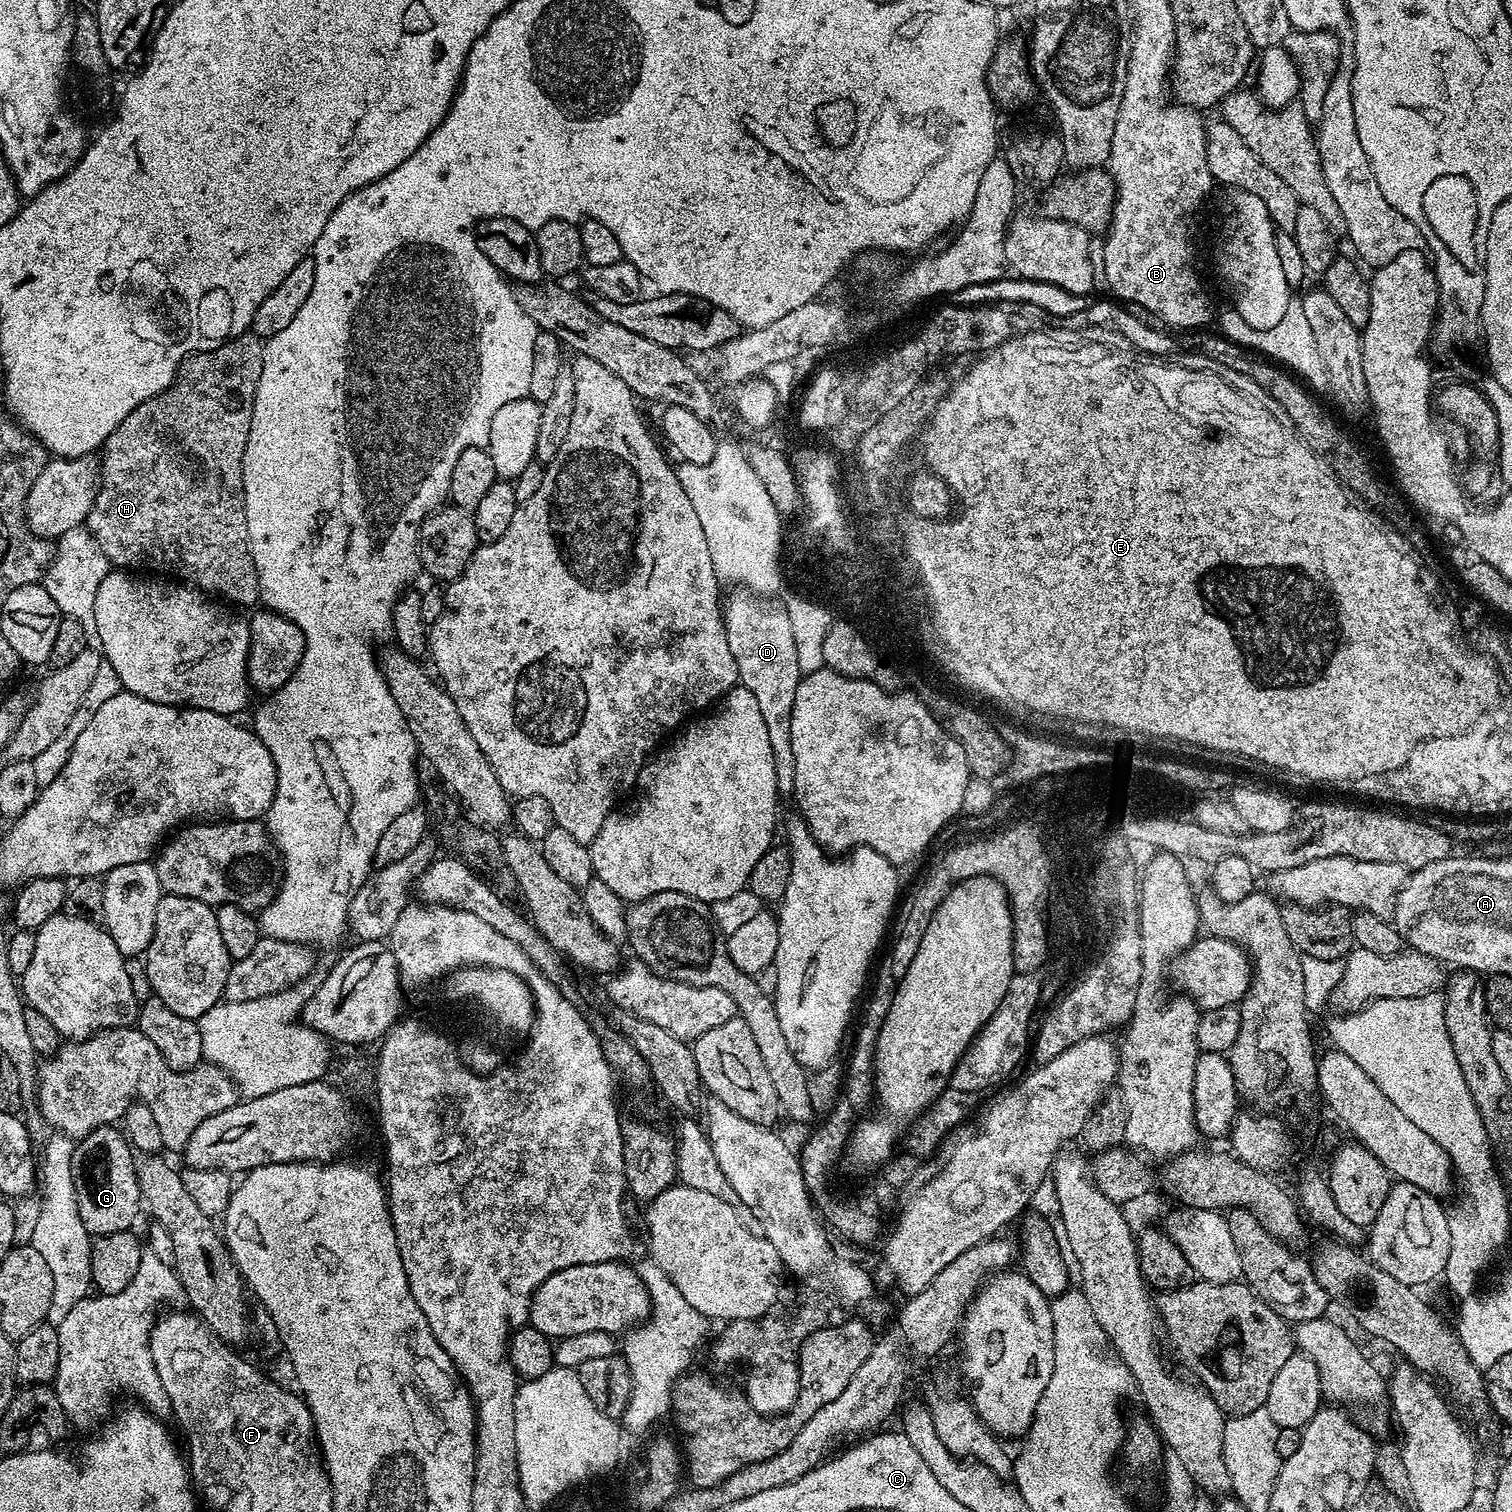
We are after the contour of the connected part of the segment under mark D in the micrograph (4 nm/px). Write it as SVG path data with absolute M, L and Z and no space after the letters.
M736 590L722 604L726 638L730 642L730 654L738 666L739 683L758 702L766 731L770 737L770 750L774 750L776 791L781 797L793 795L794 750L790 750L790 714L794 710L794 690L798 690L802 673L798 666L798 646L794 642L794 630L787 611L775 608L775 603L765 602L757 595Z

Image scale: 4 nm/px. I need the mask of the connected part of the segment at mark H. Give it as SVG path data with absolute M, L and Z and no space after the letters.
M245 334L236 337L235 340L228 340L222 346L218 346L214 350L209 352L194 352L192 355L187 356L184 361L180 363L180 369L176 372L176 380L168 387L165 392L158 394L154 398L150 398L146 402L142 402L142 406L138 406L130 414L126 414L126 418L120 423L119 426L114 429L110 434L110 438L105 442L102 449L102 455L99 457L98 467L100 470L100 488L96 492L96 497L92 503L92 509L88 514L86 521L86 529L92 536L93 541L100 547L102 554L108 560L109 565L116 570L143 570L148 574L164 574L160 572L169 572L169 577L175 578L177 581L183 582L205 594L209 597L215 598L220 602L227 602L229 605L241 604L242 607L251 609L253 605L259 601L260 587L258 586L258 574L256 573L256 567L252 561L252 555L248 553L248 535L246 534L246 510L244 509L244 487L242 486L242 454L246 450L246 438L250 438L250 418L252 417L252 411L254 410L254 398L256 397L256 391L258 390L258 378L262 378L262 358L264 357L264 340L255 334Z

